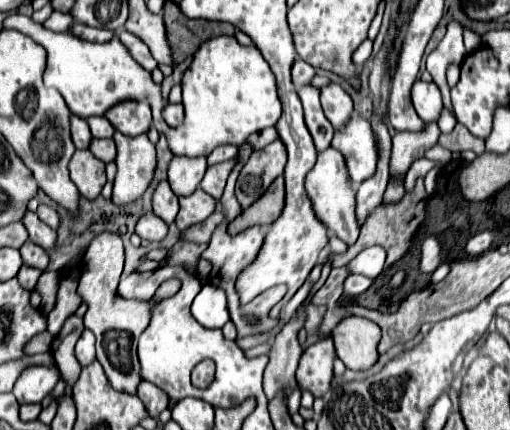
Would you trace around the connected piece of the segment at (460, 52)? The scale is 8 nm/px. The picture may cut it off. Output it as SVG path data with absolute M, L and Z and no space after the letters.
M449 23L447 27L447 35L443 37L443 41L427 55L427 71L433 75L435 85L441 85L441 95L443 101L449 101L449 85L445 79L447 67L449 65L461 65L461 61L465 59L465 47L463 47L463 31L459 23Z

